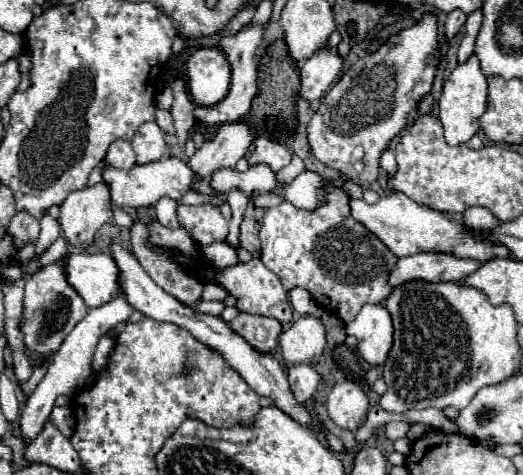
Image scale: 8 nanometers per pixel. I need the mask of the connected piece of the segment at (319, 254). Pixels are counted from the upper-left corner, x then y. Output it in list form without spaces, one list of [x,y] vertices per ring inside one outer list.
[[[326,183],[324,193],[326,195],[322,205],[312,211],[296,209],[288,201],[280,203],[278,207],[266,209],[260,227],[260,243],[262,243],[260,259],[270,271],[274,271],[280,277],[286,291],[302,287],[312,293],[318,305],[336,313],[344,323],[350,323],[358,315],[362,305],[382,303],[390,295],[392,289],[388,285],[388,275],[396,263],[396,255],[374,233],[370,233],[362,223],[358,223],[350,215],[350,197],[342,187]]]

